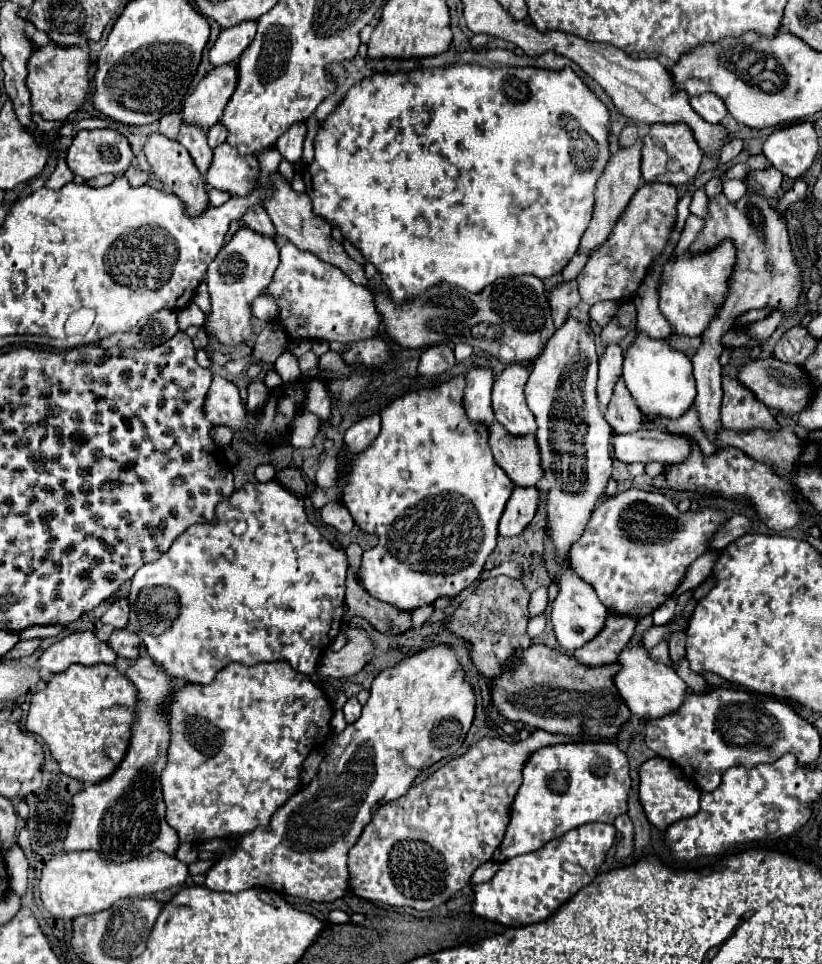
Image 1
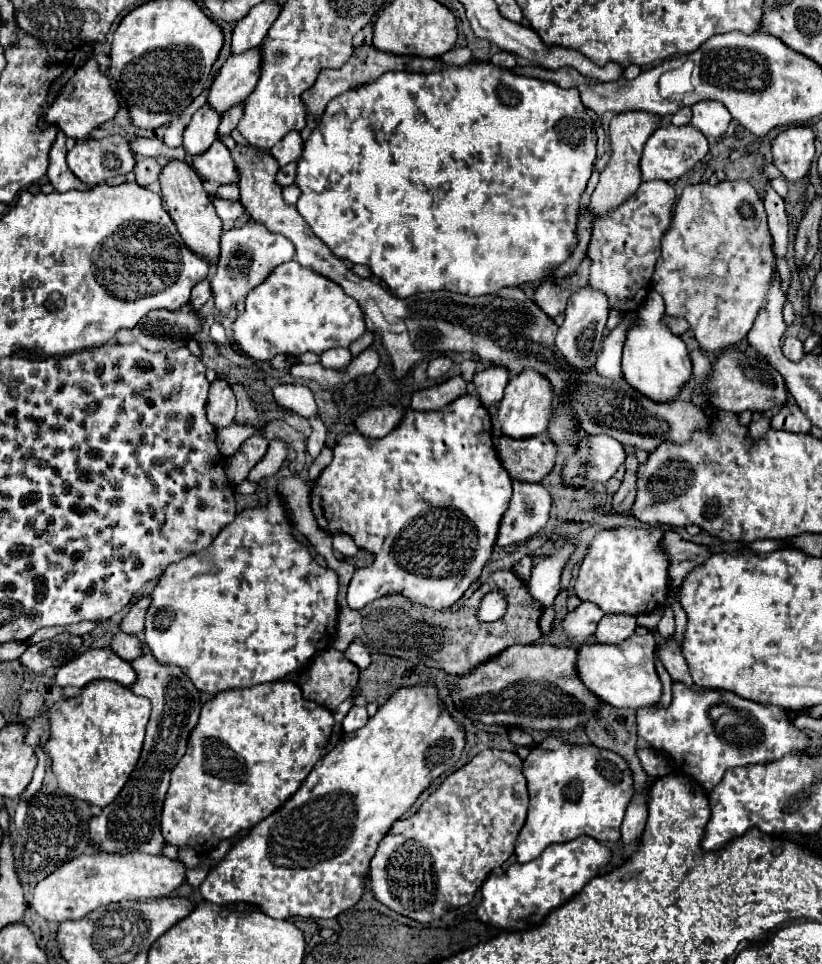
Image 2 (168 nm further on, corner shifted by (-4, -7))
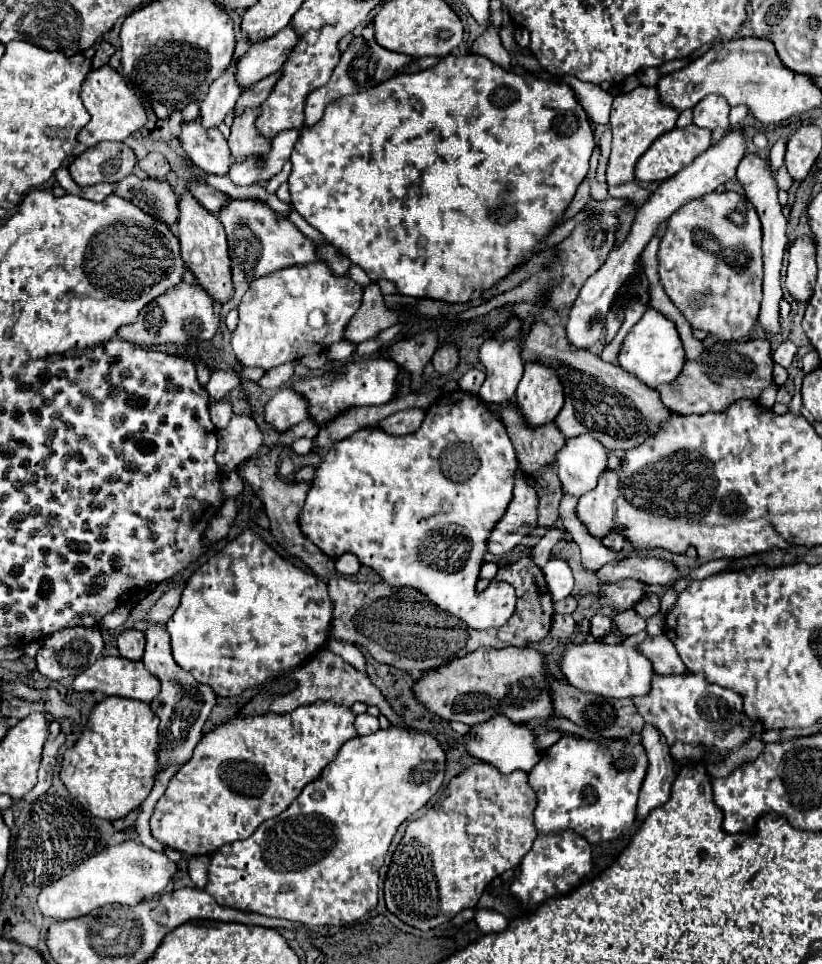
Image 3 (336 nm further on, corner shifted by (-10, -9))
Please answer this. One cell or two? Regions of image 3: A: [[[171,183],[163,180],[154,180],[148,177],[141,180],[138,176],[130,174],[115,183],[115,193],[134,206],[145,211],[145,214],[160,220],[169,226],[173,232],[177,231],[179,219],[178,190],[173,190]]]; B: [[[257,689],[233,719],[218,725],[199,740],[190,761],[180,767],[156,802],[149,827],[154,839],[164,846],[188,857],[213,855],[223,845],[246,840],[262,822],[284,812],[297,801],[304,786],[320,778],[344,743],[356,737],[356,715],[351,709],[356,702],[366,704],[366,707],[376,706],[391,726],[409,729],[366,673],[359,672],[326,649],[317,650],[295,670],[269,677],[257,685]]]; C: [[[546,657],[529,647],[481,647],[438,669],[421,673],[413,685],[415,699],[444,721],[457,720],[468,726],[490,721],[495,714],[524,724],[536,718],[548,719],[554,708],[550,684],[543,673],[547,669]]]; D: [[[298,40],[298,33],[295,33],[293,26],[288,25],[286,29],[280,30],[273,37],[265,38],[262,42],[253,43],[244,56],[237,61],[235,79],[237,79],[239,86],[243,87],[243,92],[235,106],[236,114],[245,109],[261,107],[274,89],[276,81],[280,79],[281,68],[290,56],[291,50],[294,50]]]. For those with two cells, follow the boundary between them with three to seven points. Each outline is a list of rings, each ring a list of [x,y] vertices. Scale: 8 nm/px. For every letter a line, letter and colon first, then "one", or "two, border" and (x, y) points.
A: one
B: two, border (350, 707), (322, 699), (300, 705), (287, 713), (236, 715)
C: one
D: two, border (280, 70), (278, 69), (266, 75), (261, 80), (243, 89)

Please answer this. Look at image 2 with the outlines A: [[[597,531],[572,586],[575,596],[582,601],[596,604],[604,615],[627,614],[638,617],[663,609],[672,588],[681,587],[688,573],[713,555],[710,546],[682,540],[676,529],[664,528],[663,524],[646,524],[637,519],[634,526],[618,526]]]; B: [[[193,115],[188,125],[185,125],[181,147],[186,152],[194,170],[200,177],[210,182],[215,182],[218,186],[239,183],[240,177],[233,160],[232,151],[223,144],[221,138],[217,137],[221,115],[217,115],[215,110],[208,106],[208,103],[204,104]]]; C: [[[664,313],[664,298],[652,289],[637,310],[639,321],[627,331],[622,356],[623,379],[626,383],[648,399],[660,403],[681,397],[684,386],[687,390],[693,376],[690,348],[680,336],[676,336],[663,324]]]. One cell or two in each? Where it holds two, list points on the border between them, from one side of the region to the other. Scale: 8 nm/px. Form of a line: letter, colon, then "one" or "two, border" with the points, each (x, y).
A: two, border (666, 528), (663, 533), (662, 544), (668, 554), (668, 574), (672, 587)
B: two, border (218, 138), (205, 151), (189, 160)
C: one

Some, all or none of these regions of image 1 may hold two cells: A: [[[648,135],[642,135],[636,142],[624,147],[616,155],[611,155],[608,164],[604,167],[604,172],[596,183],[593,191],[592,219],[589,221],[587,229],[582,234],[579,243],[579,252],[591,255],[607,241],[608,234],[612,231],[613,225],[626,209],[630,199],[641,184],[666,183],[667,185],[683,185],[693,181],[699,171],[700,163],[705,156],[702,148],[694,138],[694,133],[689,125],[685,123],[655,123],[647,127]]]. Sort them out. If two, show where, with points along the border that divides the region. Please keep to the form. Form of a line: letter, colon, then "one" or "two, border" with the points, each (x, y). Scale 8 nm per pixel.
A: two, border (641, 135), (640, 171), (644, 182)

